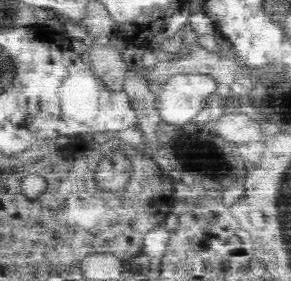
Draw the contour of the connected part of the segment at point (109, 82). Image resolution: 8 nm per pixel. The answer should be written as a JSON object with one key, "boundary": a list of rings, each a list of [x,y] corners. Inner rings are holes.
{"boundary":[[[94,45],[90,49],[89,57],[91,59],[90,67],[105,89],[108,89],[108,92],[123,91],[126,64],[122,61],[120,52],[108,45]]]}

